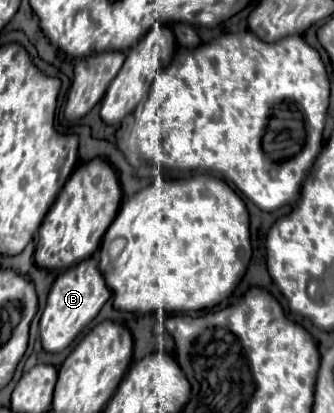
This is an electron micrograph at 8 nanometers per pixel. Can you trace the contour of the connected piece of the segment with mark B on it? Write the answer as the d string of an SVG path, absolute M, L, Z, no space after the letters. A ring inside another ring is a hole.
M97 257L83 259L81 263L59 273L51 285L51 291L47 295L47 305L43 309L41 323L39 323L39 337L41 337L43 349L57 353L69 347L71 341L83 331L83 327L99 313L99 309L109 299L109 295L111 291L105 287L105 279L99 273Z

